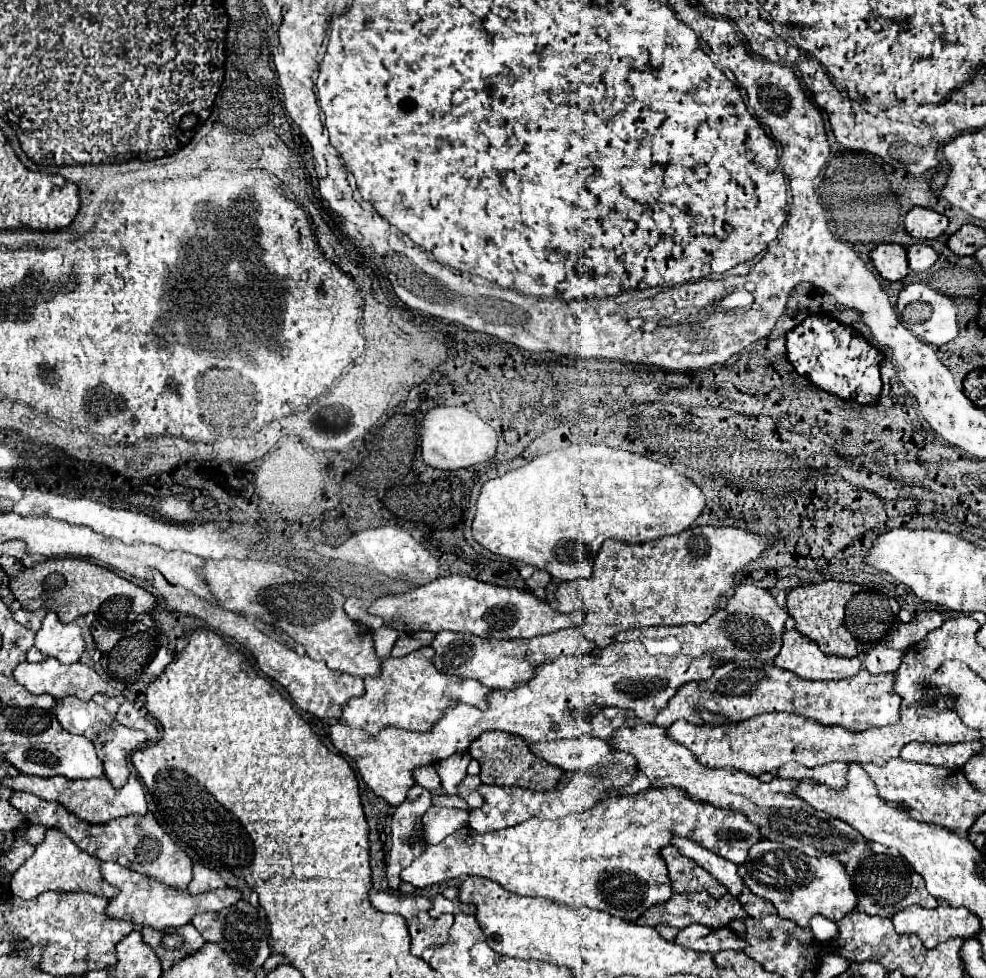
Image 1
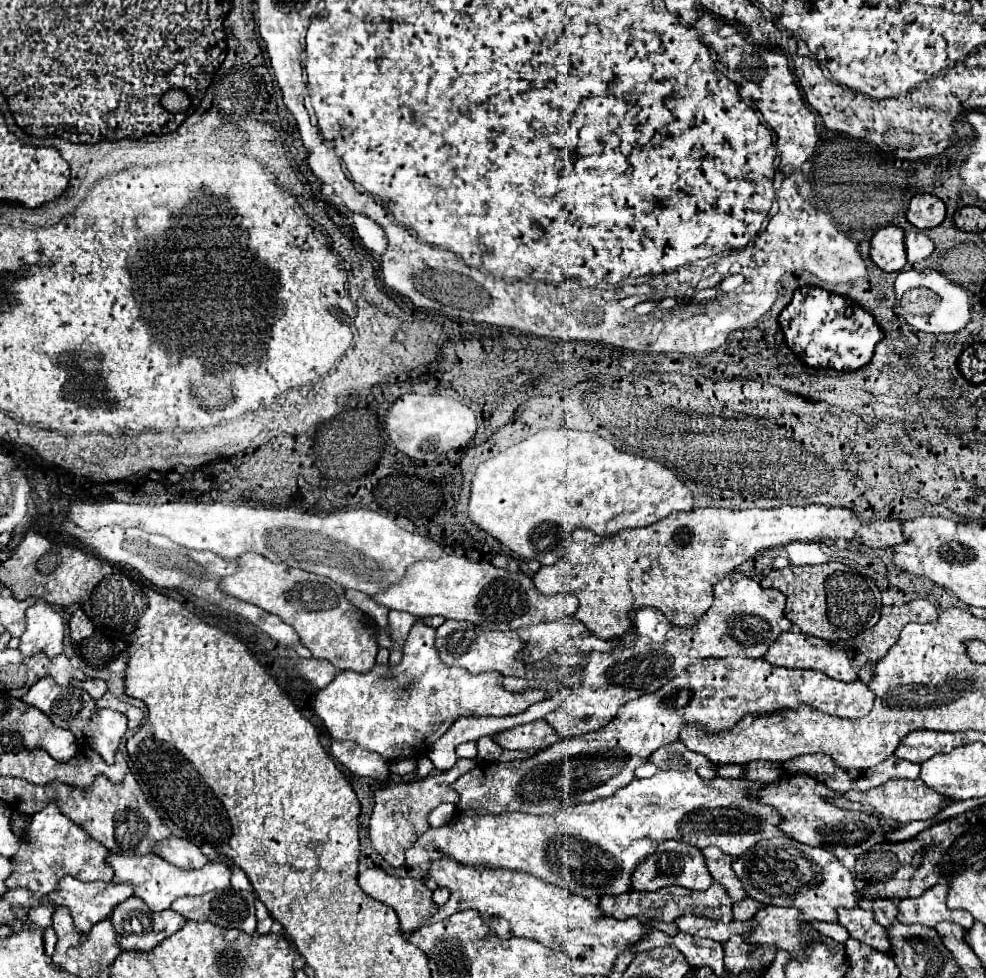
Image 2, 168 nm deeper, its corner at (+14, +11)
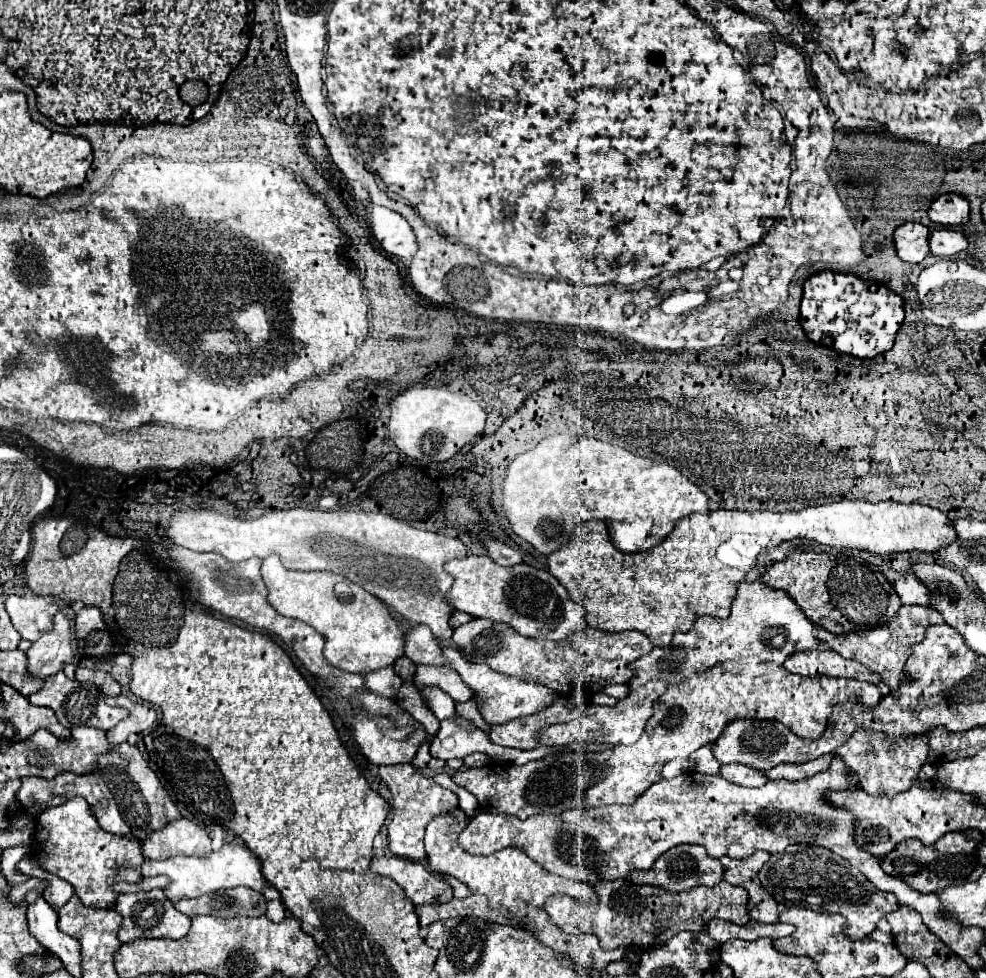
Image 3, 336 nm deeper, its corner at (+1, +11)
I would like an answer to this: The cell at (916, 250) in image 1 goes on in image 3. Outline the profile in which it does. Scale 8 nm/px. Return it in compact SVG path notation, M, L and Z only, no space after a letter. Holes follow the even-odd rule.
M939 228L939 230L933 230L929 234L929 248L931 248L933 256L947 258L947 256L953 256L953 254L965 250L967 238L961 232Z

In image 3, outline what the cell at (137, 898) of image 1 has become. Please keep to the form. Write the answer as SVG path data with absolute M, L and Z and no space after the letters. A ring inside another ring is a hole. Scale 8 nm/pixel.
M225 844L219 850L211 852L207 858L193 858L193 856L175 856L165 860L143 860L141 864L141 876L167 876L169 884L163 888L165 896L175 904L183 898L197 898L201 894L209 894L213 890L221 888L237 888L247 886L251 890L261 890L263 876L261 876L261 864L253 852L247 850L245 844Z

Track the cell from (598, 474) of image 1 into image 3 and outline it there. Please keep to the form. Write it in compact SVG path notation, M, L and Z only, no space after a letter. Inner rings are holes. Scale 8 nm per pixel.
M571 434L549 436L535 448L515 456L507 466L507 476L501 484L501 492L501 506L513 532L543 556L549 556L563 548L573 536L573 530L585 520L595 518L603 520L607 526L612 524L614 545L623 552L639 552L659 544L673 530L679 518L709 510L707 496L673 466L637 456L625 448L601 442L597 438Z

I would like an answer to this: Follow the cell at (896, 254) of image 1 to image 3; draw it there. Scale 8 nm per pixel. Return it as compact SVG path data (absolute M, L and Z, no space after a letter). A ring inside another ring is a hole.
M907 222L895 228L893 232L893 242L897 256L903 262L909 264L919 264L923 258L929 254L929 228L919 224L919 222Z

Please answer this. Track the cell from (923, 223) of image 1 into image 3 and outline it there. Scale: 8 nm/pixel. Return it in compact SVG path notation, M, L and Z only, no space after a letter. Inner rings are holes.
M943 194L931 204L927 216L941 226L959 226L969 220L969 202L959 194Z

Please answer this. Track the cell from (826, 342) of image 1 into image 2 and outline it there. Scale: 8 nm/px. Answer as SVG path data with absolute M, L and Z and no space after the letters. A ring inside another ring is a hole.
M802 286L778 316L780 328L792 352L812 368L858 370L870 362L874 346L884 338L874 316L850 298L826 292L818 286Z

